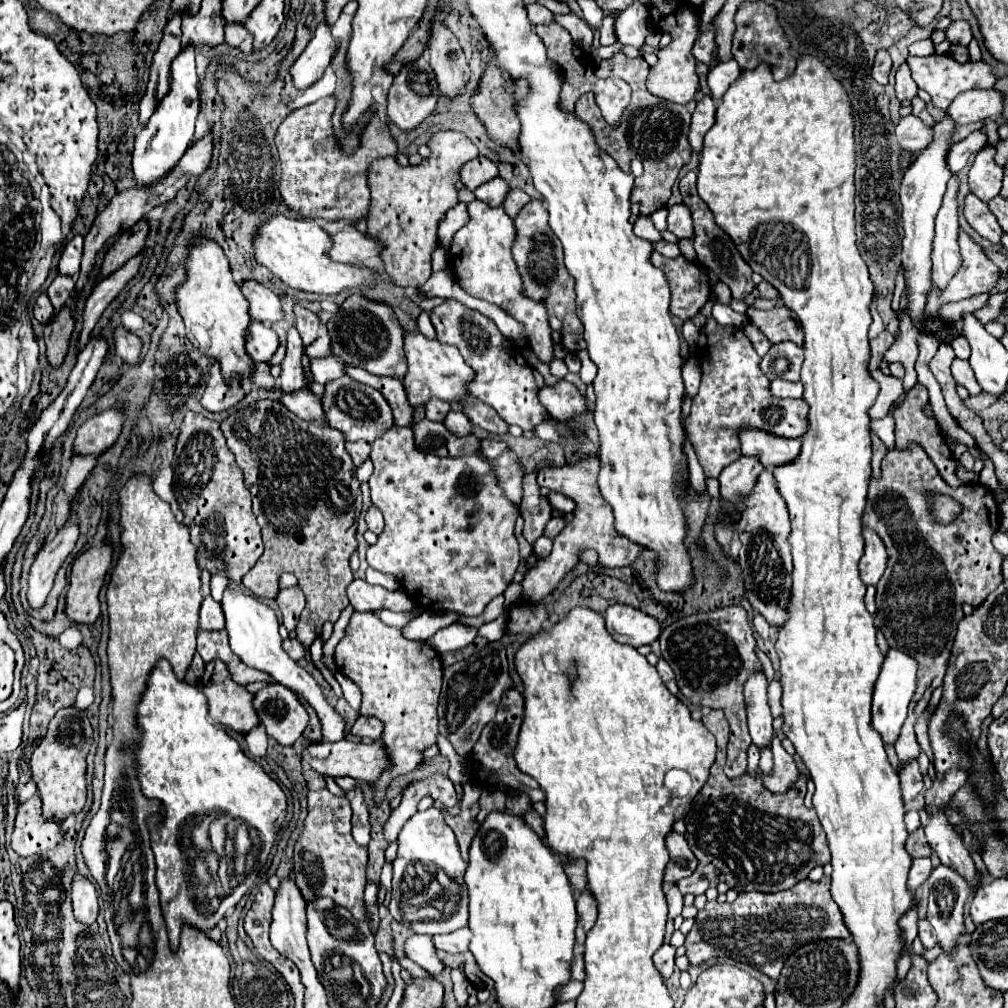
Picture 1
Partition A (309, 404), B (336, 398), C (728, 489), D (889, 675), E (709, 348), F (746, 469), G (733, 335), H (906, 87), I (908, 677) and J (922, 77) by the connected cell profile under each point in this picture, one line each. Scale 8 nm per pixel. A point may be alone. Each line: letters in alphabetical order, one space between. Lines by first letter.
A
B
C F
D I
E G
H
J

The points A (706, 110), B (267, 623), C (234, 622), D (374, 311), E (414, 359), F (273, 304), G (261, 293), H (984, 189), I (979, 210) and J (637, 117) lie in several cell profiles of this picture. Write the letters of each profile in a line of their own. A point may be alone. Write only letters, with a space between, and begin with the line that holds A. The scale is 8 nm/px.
A
B C
D
E
F G
H
I
J

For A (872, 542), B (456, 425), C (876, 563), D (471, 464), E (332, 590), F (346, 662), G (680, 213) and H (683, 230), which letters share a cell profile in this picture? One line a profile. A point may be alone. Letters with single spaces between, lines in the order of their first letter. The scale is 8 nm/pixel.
A C
B
D
E
F
G H

